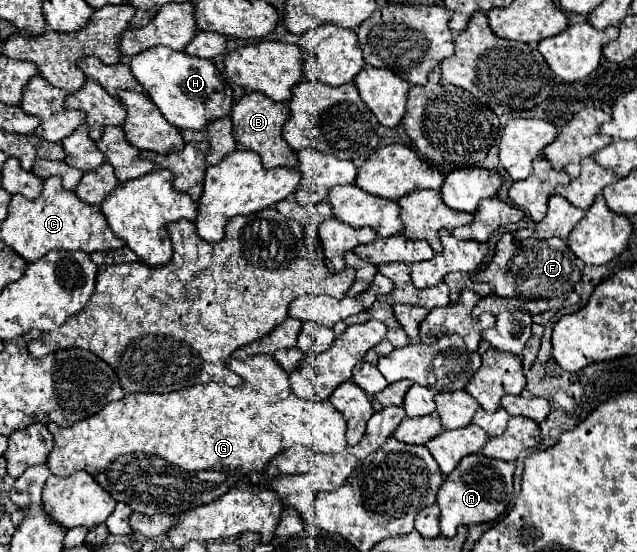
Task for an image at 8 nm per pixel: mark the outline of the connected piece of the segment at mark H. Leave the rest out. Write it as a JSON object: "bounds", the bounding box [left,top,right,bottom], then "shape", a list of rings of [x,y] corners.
{"bounds":[131,47,231,131],"shape":[[[151,47],[131,57],[131,71],[163,117],[179,129],[203,131],[211,121],[231,113],[231,89],[209,59],[197,59],[169,47]]]}

